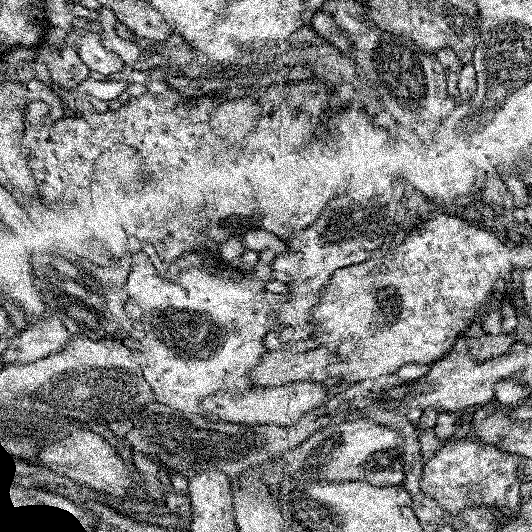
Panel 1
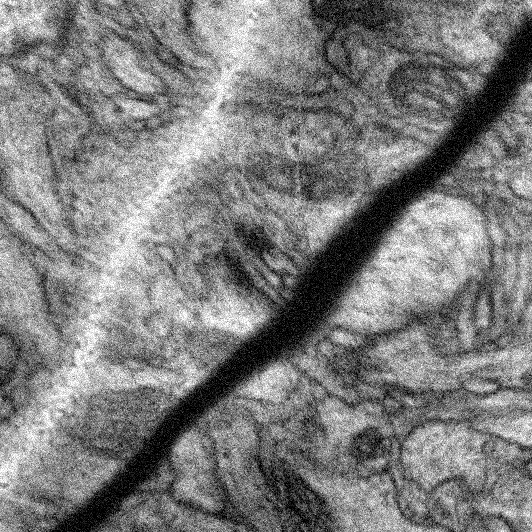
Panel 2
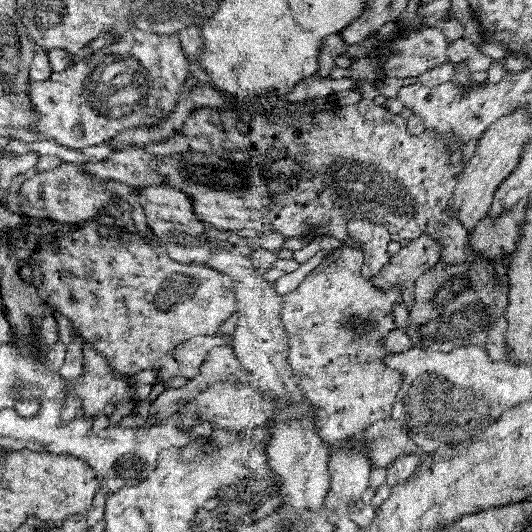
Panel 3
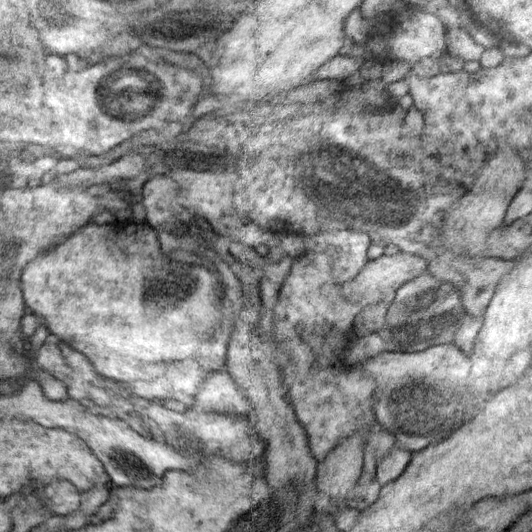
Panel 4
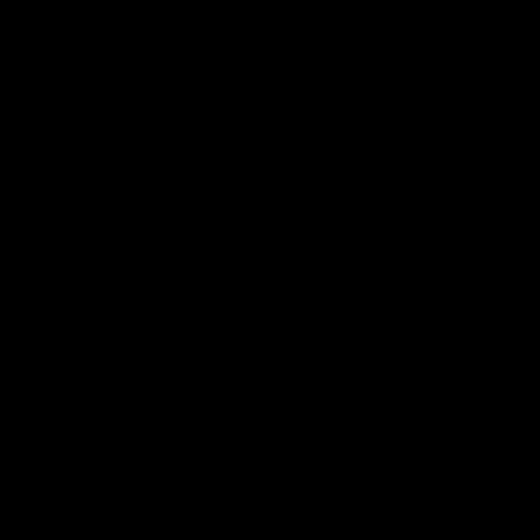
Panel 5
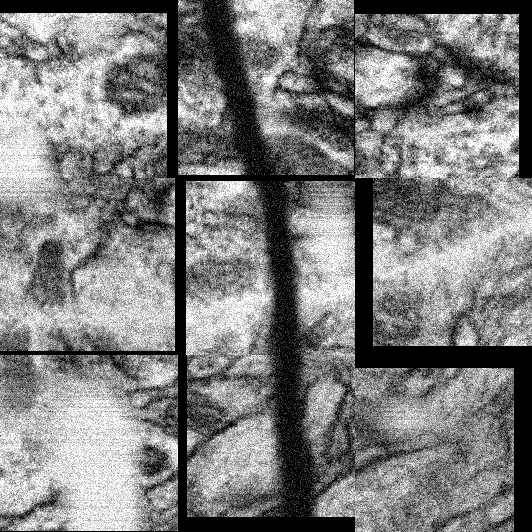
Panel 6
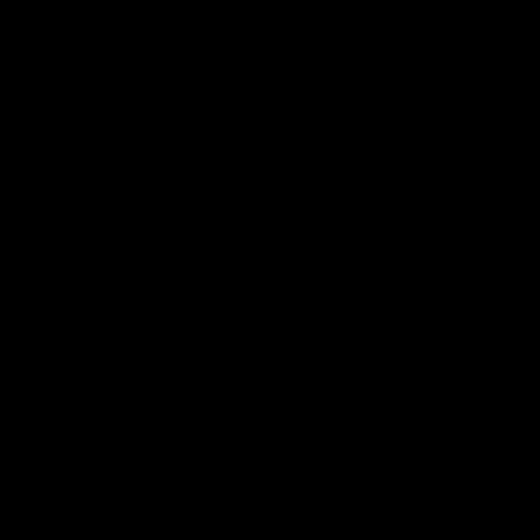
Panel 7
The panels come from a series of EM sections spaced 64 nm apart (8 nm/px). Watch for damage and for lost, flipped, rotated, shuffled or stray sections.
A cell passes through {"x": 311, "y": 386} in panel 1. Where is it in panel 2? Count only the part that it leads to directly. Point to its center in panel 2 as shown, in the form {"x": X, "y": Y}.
{"x": 267, "y": 379}

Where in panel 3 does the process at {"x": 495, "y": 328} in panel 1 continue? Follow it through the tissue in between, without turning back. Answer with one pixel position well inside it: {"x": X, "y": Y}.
{"x": 57, "y": 352}

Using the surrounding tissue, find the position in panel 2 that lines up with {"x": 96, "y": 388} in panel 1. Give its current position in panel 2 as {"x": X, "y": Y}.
{"x": 120, "y": 412}

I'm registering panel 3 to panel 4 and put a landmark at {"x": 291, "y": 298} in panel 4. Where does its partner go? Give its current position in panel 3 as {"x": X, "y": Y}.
{"x": 309, "y": 293}

